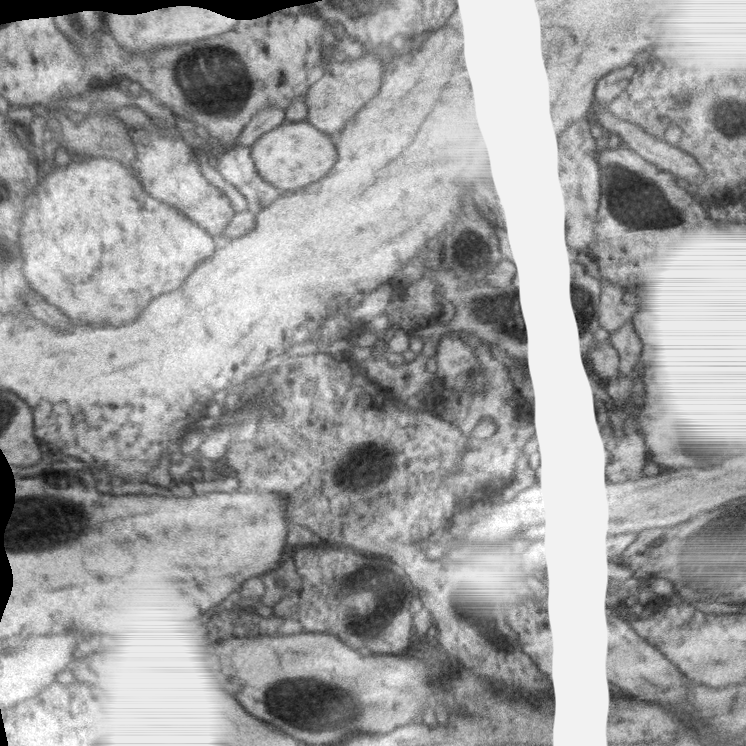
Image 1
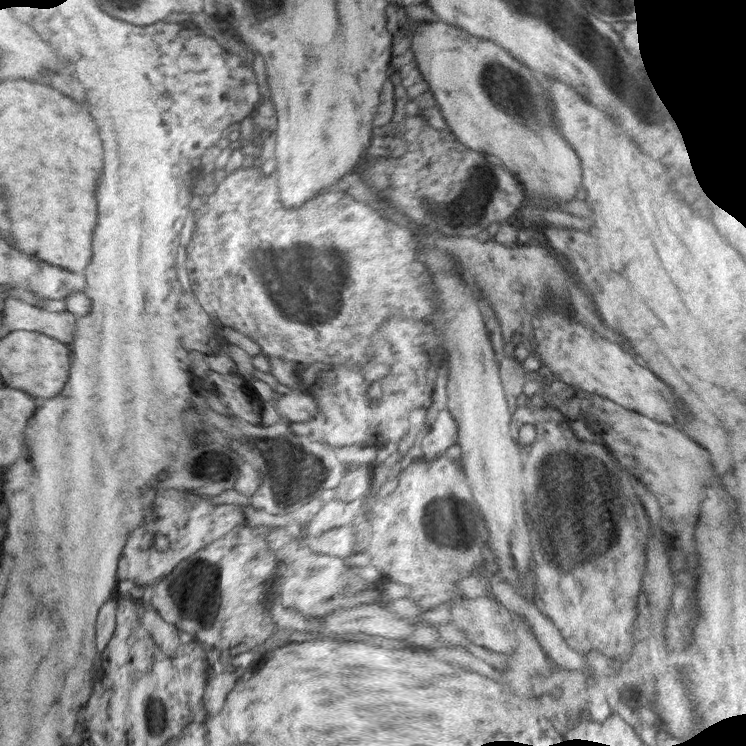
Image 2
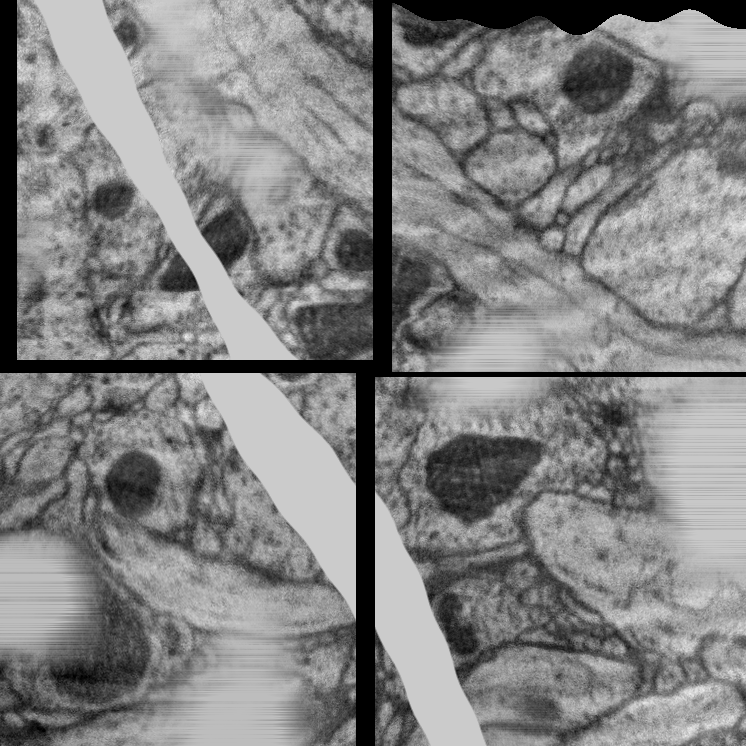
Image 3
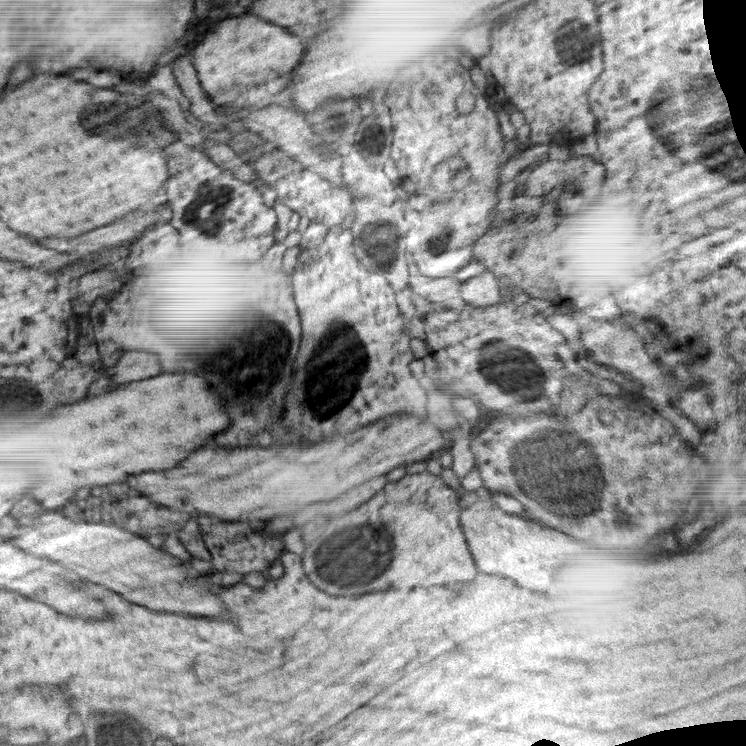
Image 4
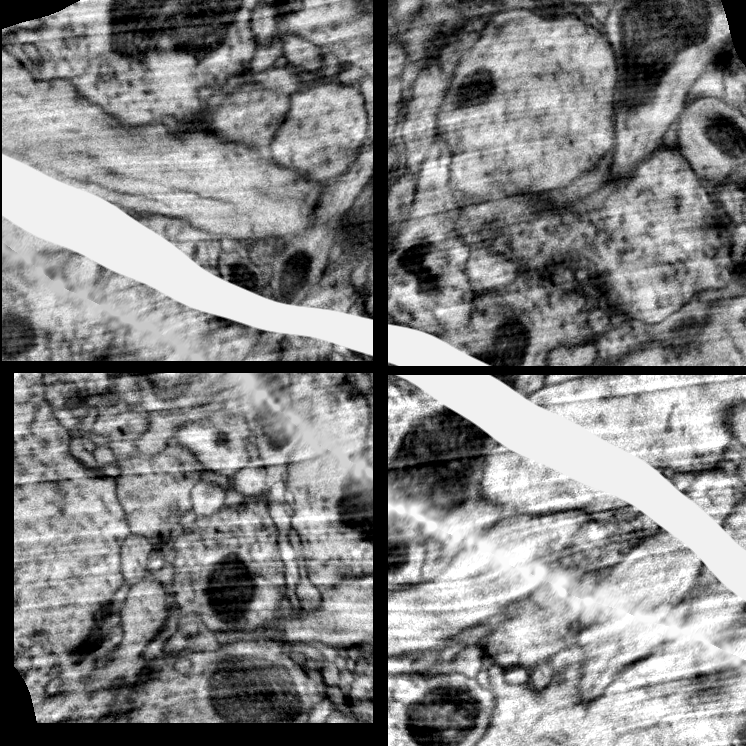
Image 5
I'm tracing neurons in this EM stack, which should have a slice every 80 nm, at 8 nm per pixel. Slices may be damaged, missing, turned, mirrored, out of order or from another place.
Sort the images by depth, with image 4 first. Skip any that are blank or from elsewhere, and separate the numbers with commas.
4, 5, 3, 2, 1

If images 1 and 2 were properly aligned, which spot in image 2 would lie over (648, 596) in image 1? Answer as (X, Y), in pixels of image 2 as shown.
(584, 421)

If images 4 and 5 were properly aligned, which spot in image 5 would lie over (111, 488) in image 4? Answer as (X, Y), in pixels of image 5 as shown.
(620, 509)

